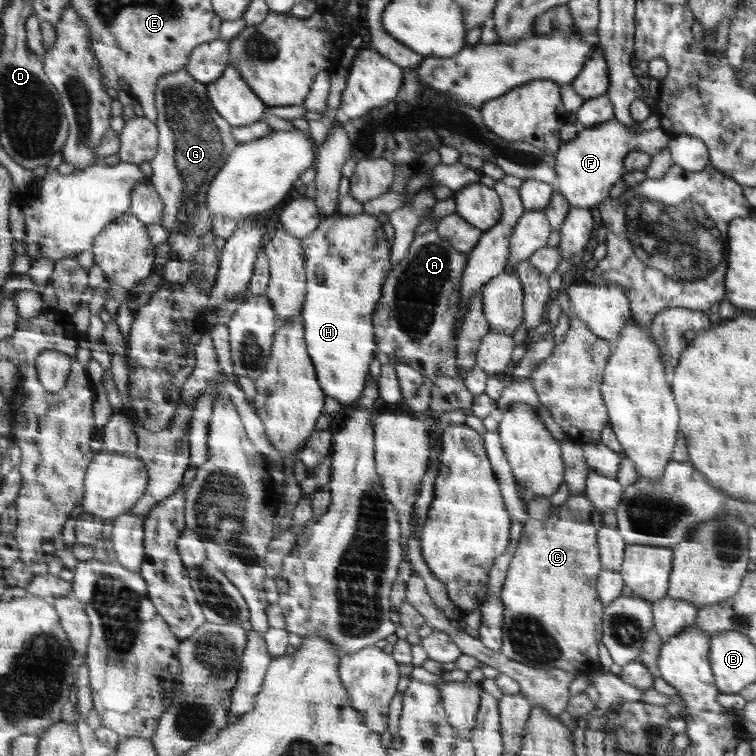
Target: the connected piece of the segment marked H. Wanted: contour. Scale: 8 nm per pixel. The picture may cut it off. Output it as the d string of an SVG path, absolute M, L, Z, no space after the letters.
M364 211L362 214L356 214L356 216L346 216L337 212L334 216L320 222L318 229L314 230L314 232L302 241L304 254L306 255L307 294L301 316L306 323L307 350L311 353L311 359L318 374L319 384L323 388L324 392L326 392L330 398L334 398L336 402L340 402L340 404L348 406L348 404L358 401L359 398L363 396L364 389L367 388L368 378L370 377L371 362L374 360L378 349L374 316L376 308L379 306L379 301L383 296L383 286L386 284L387 277L390 276L388 272L391 272L390 268L392 268L390 258L388 258L388 244L386 244L386 236L384 236L384 230L382 230L382 226L380 226L380 222L378 222L378 216L369 215Z

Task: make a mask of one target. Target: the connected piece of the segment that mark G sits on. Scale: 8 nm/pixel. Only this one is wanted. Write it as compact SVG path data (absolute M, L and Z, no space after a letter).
M188 66L160 80L157 92L159 106L159 153L151 160L152 183L161 194L167 212L162 225L170 234L169 244L174 257L191 265L204 250L203 237L212 231L213 217L208 194L216 173L238 148L231 123L212 106L208 88L198 82Z

